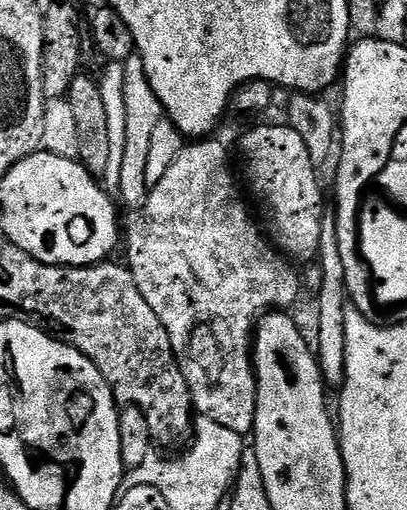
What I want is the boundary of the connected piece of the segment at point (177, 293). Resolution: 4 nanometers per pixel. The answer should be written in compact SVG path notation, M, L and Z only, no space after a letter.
M198 139L193 143L183 144L180 155L172 159L172 167L164 171L160 183L151 188L148 203L133 214L130 226L124 229L124 249L126 245L125 264L130 270L132 279L136 279L136 287L140 287L140 295L148 299L148 307L160 315L160 323L164 323L164 331L168 331L168 339L172 343L172 351L180 363L180 371L188 383L188 391L194 400L195 410L201 416L212 419L212 423L220 423L220 427L228 427L228 431L236 431L243 435L254 432L257 411L257 379L255 377L254 358L252 356L252 334L258 322L271 311L286 311L298 304L304 293L304 281L293 269L295 266L271 242L267 234L258 230L254 217L248 206L242 202L242 193L238 190L238 181L234 178L234 169L230 166L230 153L214 139Z

